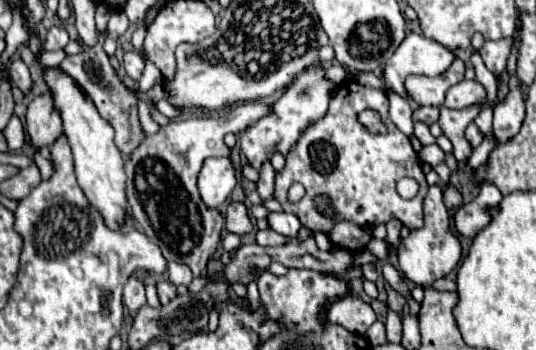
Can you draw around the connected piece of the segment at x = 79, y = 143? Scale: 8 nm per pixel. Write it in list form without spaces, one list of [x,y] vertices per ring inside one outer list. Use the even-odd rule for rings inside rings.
[[[48,68],[44,78],[52,92],[54,104],[58,108],[58,112],[62,114],[64,134],[68,136],[72,156],[74,156],[78,186],[82,188],[88,202],[102,214],[104,224],[110,230],[120,230],[122,224],[126,222],[128,200],[126,200],[124,158],[122,158],[118,146],[114,144],[114,128],[98,114],[94,102],[82,94],[80,86],[66,72],[62,72],[58,68]]]

